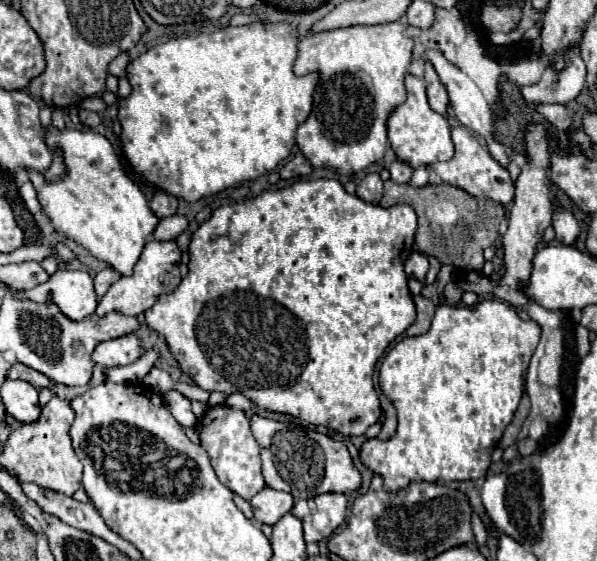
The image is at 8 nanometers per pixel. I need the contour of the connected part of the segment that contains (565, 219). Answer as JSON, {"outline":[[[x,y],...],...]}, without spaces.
{"outline":[[[552,210],[552,228],[556,232],[556,240],[562,244],[574,244],[580,234],[580,224],[568,210]]]}

